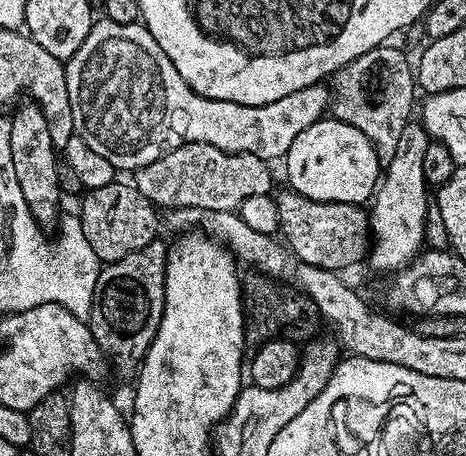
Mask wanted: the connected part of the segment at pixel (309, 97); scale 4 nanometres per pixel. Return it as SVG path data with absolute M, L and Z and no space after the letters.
M103 18L97 19L92 25L90 34L86 34L86 42L82 42L82 46L78 46L76 53L65 63L64 69L66 70L66 90L70 90L70 114L74 114L76 135L82 138L82 142L86 142L86 146L90 146L90 150L102 154L102 158L106 158L106 162L110 162L117 170L141 168L162 158L170 150L181 148L183 144L209 144L218 146L218 150L254 154L263 160L275 162L279 156L280 159L287 157L290 146L294 146L294 138L298 138L298 134L302 134L302 130L306 130L306 126L321 120L330 108L330 92L323 83L311 84L302 90L294 90L294 94L286 94L286 98L278 98L278 102L270 102L262 106L246 106L238 102L222 102L214 98L206 98L195 92L186 82L186 78L182 78L182 74L178 74L178 70L174 70L174 62L170 62L170 58L166 58L162 46L158 46L158 42L154 42L154 34L150 34L150 30L140 22L123 24L122 22L110 22Z

